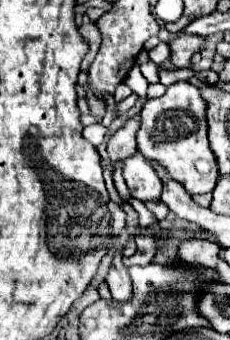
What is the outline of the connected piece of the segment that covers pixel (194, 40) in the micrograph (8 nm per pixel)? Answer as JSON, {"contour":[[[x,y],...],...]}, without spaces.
{"contour":[[[178,34],[176,40],[170,44],[172,66],[174,68],[190,68],[190,58],[194,52],[198,52],[202,48],[202,42],[204,42],[202,36]]]}

